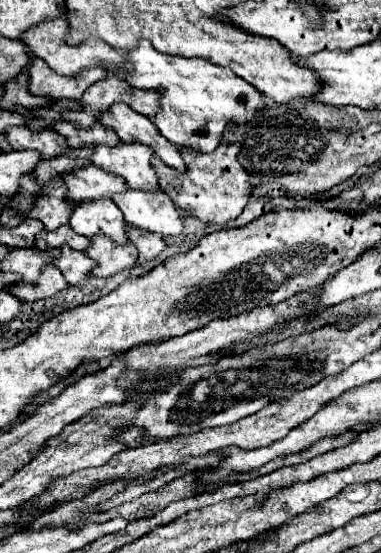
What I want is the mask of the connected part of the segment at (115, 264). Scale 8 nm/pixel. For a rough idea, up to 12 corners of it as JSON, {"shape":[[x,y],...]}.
{"shape":[[91,239],[85,253],[99,263],[103,279],[137,265],[135,245],[113,247],[109,239]]}

